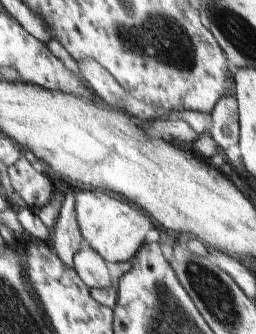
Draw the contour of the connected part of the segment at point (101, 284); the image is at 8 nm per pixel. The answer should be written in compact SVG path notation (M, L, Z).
M86 240L80 244L73 256L74 270L91 289L114 288L113 280L106 266L106 261Z

